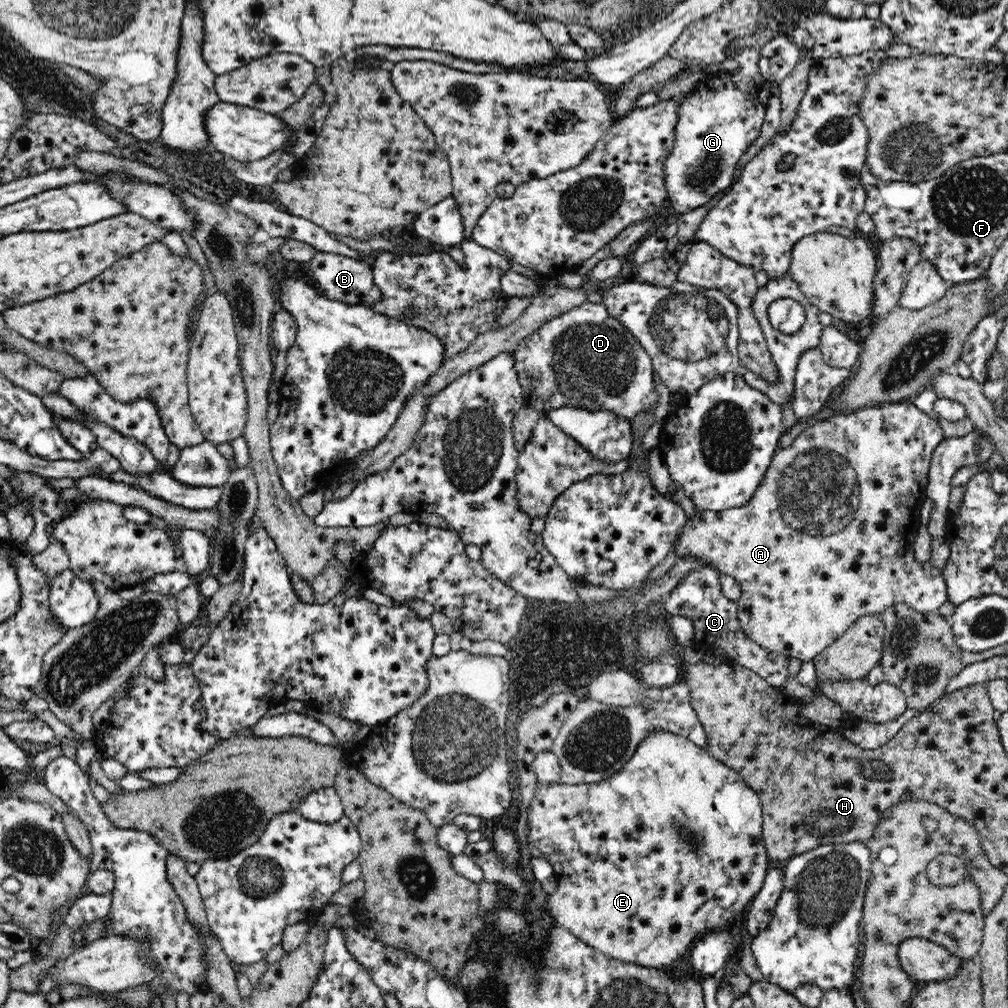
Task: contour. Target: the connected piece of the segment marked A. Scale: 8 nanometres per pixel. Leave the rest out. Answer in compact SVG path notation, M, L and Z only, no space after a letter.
M904 400L898 403L888 403L876 407L866 407L863 409L858 409L853 413L832 415L830 418L822 419L817 421L815 424L806 424L806 428L787 446L780 449L773 456L768 470L766 470L766 475L763 477L761 484L759 485L758 491L754 494L754 497L749 500L746 505L739 508L730 508L729 510L722 511L700 511L698 516L690 518L686 525L683 526L683 531L680 532L678 540L674 542L672 549L674 549L674 555L678 559L686 559L687 557L692 557L692 559L699 560L701 564L705 564L710 568L718 571L720 575L728 575L736 579L736 582L740 585L741 593L740 598L736 601L738 607L738 623L740 627L747 634L747 637L754 643L759 644L762 648L770 650L772 652L787 656L790 659L798 659L802 661L812 661L815 656L818 656L819 652L823 649L829 647L837 638L840 638L850 627L856 623L858 618L867 615L882 615L888 608L894 606L894 604L900 604L903 602L914 609L916 612L920 613L935 613L938 612L939 608L948 602L948 593L946 581L944 580L944 575L942 575L942 569L934 568L932 564L917 564L914 560L914 554L912 550L911 538L914 535L915 528L918 526L919 519L919 508L926 500L925 487L927 486L928 470L930 466L930 458L932 458L932 452L934 448L944 440L944 431L940 427L937 418L932 419L929 415L926 415L920 408L916 407L913 400Z

